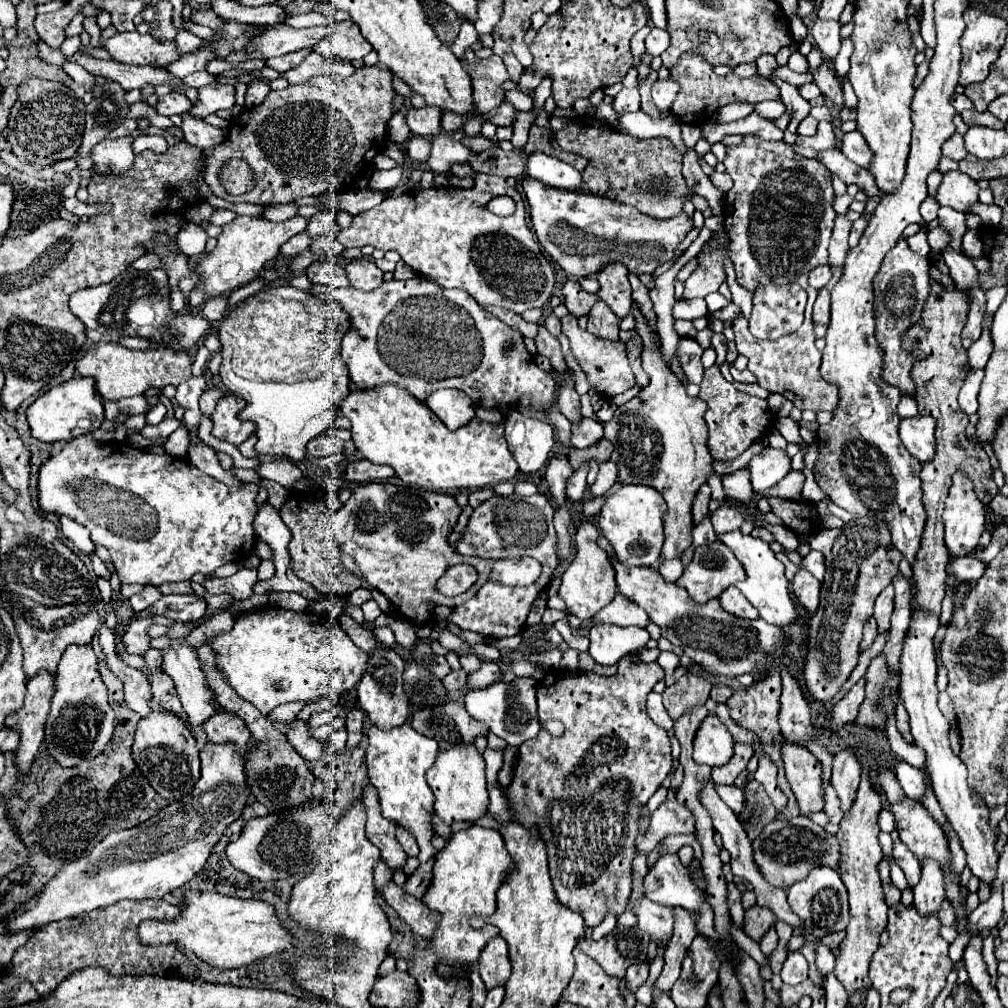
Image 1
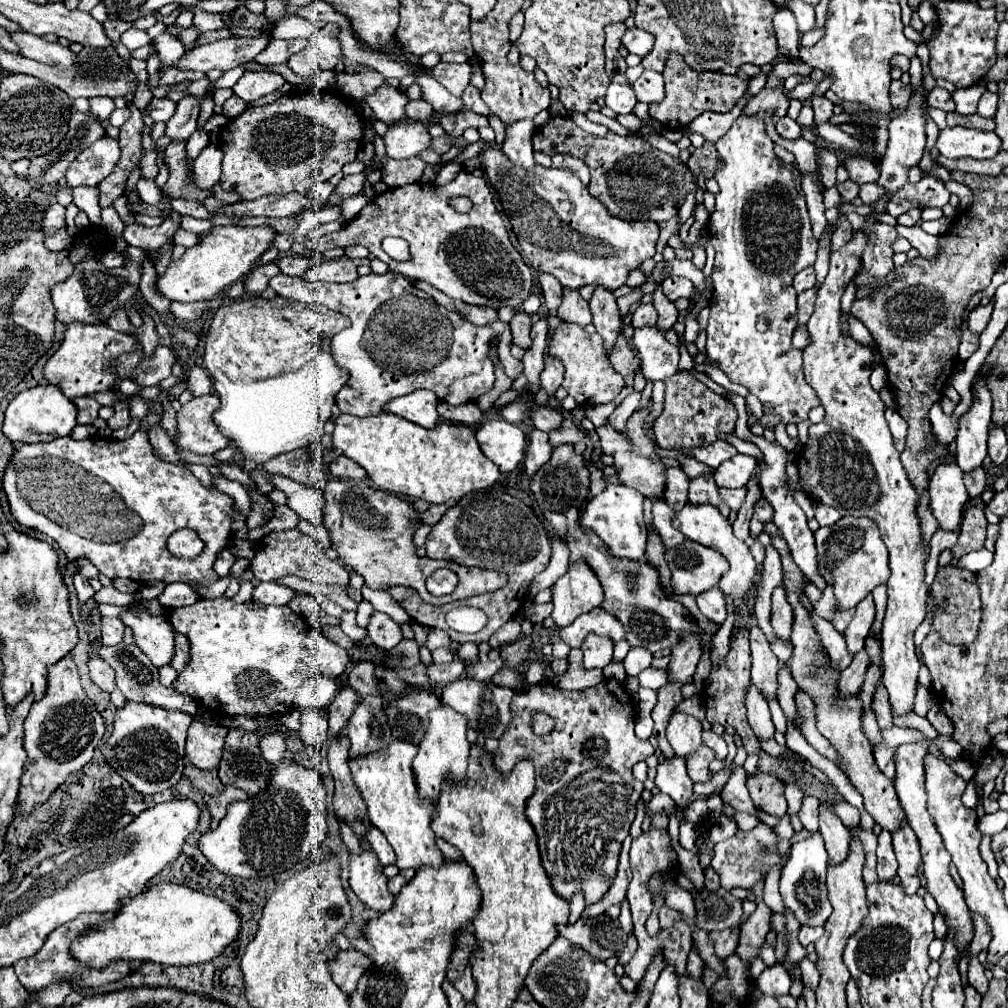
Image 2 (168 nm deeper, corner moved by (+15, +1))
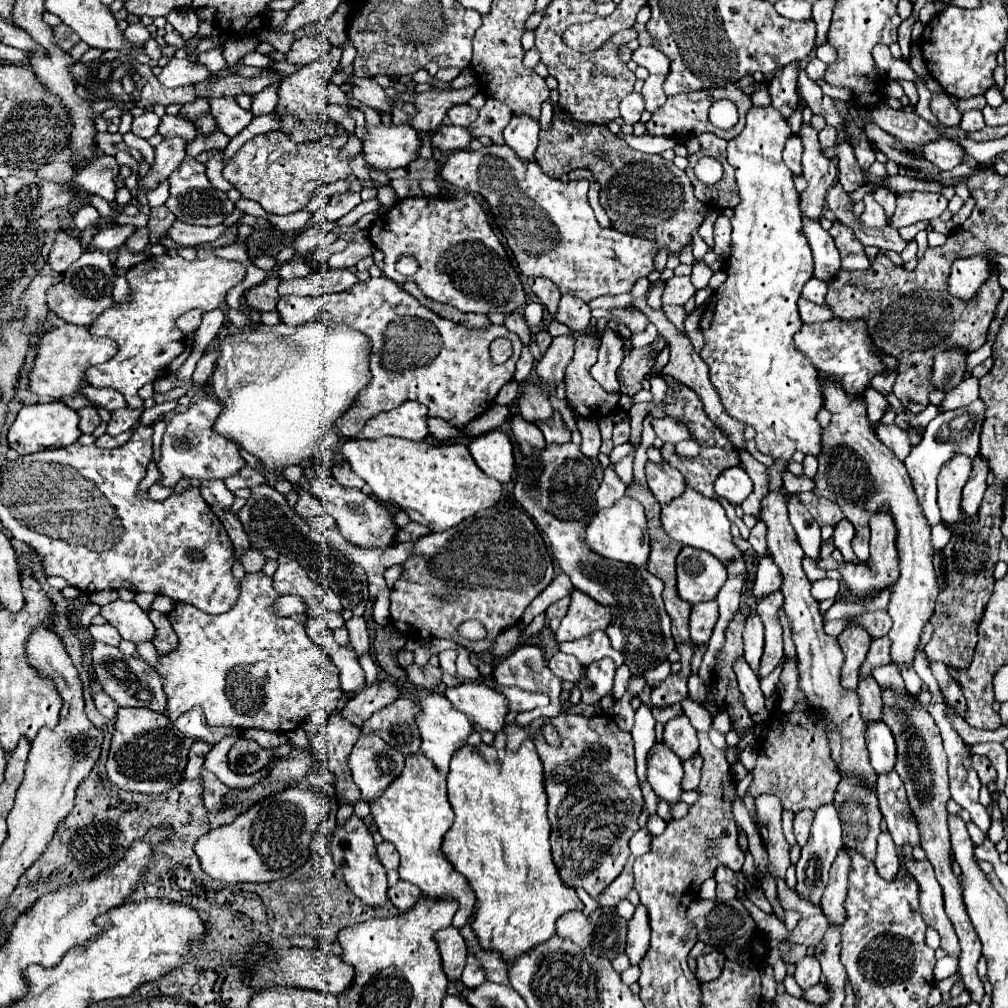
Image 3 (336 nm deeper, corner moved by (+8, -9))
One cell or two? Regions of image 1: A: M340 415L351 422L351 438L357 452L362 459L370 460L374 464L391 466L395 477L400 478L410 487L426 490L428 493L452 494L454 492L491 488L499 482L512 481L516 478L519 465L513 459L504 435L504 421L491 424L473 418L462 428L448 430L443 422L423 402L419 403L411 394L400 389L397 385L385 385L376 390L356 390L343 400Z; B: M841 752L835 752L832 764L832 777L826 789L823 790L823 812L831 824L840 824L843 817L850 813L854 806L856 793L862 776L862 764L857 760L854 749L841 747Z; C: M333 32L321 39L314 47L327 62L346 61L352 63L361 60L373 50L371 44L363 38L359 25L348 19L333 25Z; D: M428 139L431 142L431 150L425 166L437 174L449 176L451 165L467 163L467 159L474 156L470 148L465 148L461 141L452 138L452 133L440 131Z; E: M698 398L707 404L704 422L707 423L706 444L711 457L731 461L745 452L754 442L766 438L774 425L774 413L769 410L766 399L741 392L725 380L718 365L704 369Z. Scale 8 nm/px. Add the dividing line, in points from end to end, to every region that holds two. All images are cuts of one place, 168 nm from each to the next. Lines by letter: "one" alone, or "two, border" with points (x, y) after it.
A: one
B: two, border (830, 782), (839, 800), (839, 808), (844, 816)
C: one
D: one
E: one

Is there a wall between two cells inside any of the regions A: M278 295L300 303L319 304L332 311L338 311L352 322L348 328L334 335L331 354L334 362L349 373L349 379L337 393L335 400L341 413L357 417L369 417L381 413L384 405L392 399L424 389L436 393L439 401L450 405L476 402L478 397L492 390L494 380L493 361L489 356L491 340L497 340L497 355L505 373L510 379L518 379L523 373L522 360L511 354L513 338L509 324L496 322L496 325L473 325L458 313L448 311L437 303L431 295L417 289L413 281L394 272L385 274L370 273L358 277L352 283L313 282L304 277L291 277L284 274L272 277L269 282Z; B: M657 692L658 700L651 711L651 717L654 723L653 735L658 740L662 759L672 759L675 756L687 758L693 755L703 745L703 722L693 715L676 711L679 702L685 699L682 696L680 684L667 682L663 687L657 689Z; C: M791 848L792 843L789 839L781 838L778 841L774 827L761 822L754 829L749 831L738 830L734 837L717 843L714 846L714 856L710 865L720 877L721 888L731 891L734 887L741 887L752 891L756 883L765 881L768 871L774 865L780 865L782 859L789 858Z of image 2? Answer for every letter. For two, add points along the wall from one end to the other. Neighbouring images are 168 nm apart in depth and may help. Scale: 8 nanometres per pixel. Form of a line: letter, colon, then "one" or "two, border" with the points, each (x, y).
A: one
B: two, border (675, 710), (668, 719), (664, 735), (676, 755)
C: one

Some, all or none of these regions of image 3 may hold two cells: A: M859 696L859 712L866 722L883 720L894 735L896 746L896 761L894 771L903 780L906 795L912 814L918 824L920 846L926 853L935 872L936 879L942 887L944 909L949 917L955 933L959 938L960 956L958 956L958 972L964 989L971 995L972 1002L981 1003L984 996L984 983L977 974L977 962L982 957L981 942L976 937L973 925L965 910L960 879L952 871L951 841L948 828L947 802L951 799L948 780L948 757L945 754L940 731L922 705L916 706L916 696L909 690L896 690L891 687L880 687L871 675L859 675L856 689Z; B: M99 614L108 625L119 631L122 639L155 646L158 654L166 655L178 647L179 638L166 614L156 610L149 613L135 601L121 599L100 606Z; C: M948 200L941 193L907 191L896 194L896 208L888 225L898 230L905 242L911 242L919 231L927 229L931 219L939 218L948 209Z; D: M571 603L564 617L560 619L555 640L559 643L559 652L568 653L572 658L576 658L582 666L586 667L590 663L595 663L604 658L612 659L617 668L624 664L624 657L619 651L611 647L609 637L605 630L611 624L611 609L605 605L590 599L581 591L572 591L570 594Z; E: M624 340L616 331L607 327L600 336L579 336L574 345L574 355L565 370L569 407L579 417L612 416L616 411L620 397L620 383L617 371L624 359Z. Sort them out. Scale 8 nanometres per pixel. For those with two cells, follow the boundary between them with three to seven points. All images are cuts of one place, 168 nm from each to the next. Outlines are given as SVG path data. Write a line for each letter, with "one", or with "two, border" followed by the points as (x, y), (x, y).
A: two, border (881, 687), (882, 703), (882, 719)
B: two, border (148, 613), (148, 618), (155, 631), (152, 641), (149, 643)
C: two, border (927, 222), (924, 219), (918, 220), (897, 229)
D: two, border (604, 631), (594, 630), (581, 638), (559, 643)
E: two, border (599, 337), (597, 357), (589, 372), (607, 391), (619, 392)

